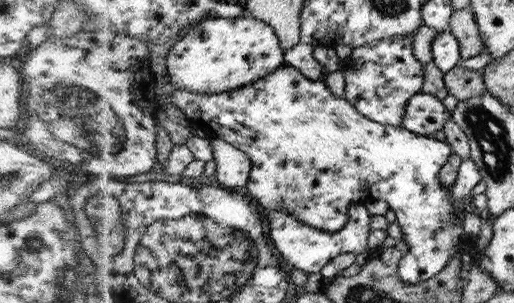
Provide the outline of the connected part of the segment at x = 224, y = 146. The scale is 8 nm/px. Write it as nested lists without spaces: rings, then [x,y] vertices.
[[[215,137],[211,139],[211,143],[218,163],[216,184],[227,189],[248,187],[255,164],[252,156],[225,139]]]

